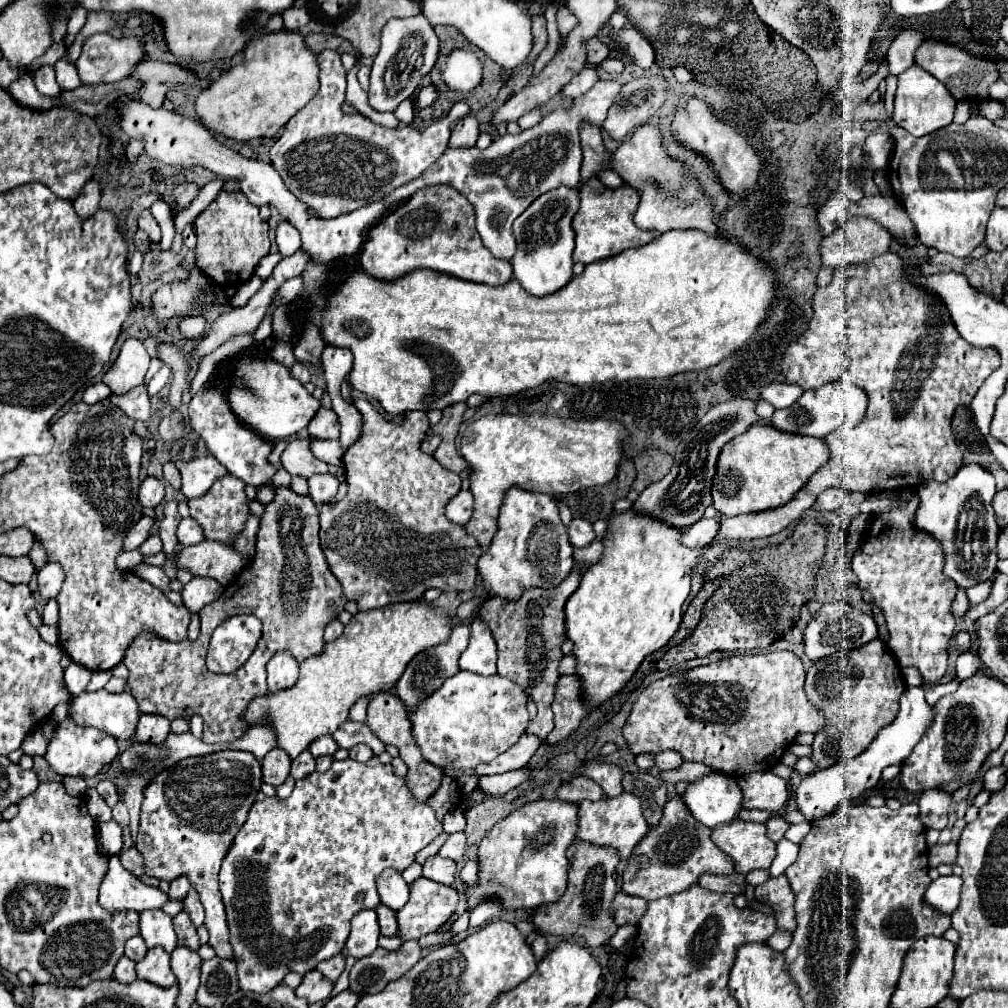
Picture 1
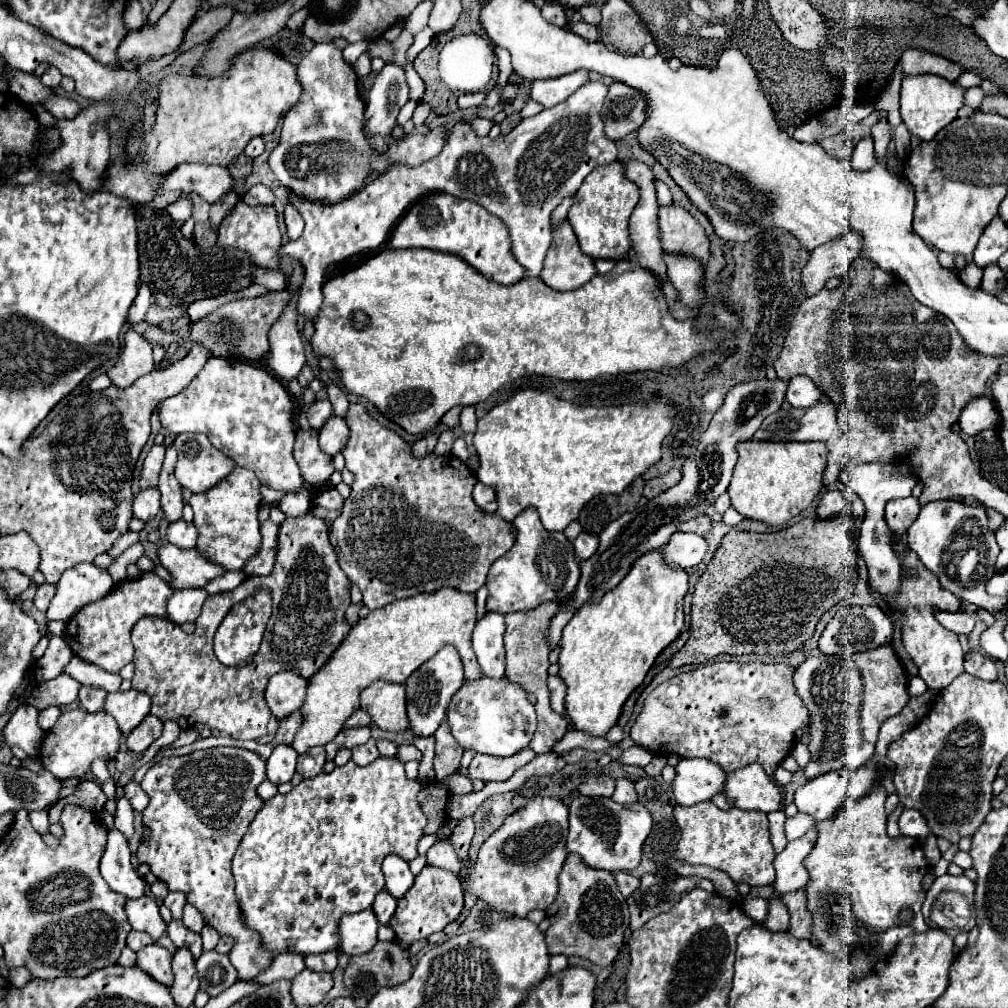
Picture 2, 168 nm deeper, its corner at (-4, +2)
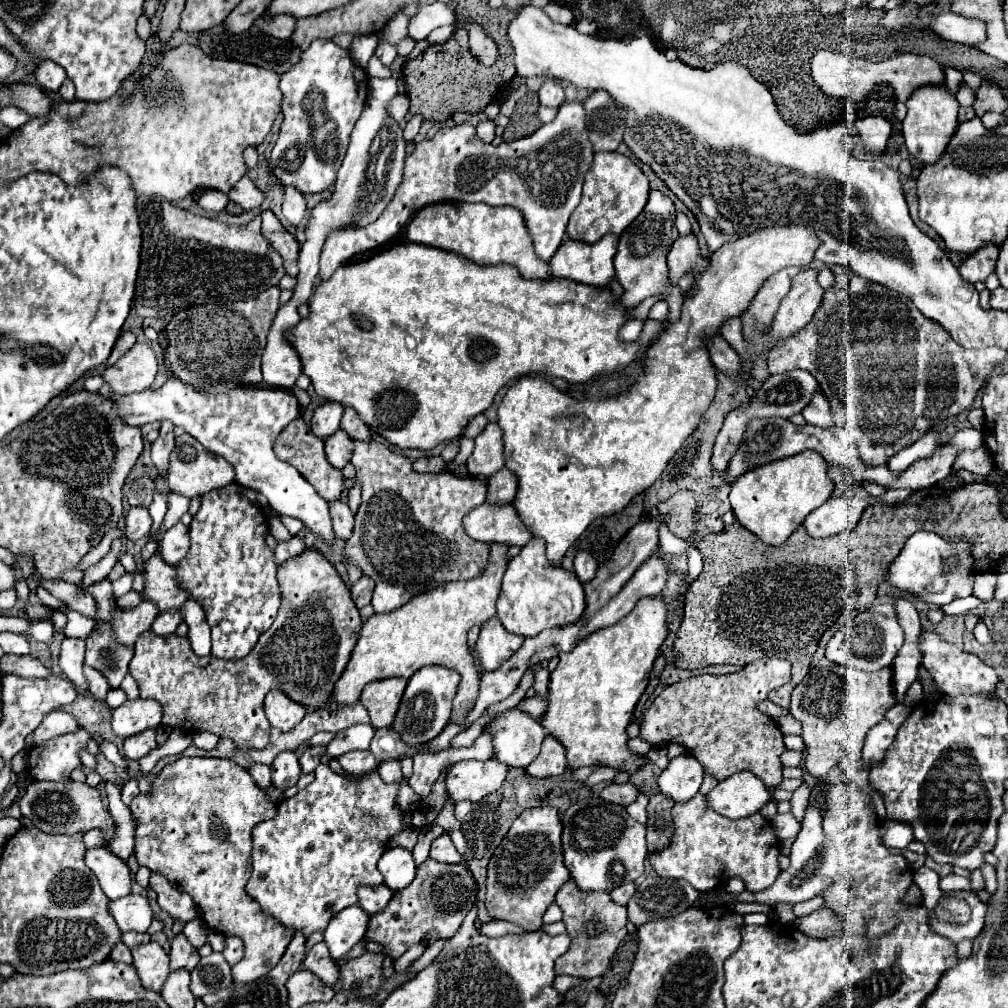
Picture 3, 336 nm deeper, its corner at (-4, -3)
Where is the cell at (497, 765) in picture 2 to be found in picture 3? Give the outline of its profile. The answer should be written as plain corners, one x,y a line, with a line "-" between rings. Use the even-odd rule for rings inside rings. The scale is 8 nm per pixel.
462,760
450,766
446,778
446,794
450,802
478,802
480,798
496,792
504,778
508,766
498,760

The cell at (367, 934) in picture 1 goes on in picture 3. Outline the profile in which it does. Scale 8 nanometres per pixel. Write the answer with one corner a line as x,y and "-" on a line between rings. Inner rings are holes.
360,906
344,908
344,912
336,914
324,930
324,942
334,960
346,956
366,934
368,914

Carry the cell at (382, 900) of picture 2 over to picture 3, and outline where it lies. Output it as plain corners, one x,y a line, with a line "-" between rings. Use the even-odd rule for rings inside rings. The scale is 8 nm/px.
384,884
382,888
360,888
358,892
358,904
368,914
380,912
390,898
392,898
392,890
388,890
388,886

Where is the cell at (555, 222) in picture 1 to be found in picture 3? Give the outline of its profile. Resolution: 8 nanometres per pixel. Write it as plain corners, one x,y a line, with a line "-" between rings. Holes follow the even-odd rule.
608,234
596,244
568,240
550,258
550,268
554,278
570,278
580,284
610,288
616,276
614,254
618,236

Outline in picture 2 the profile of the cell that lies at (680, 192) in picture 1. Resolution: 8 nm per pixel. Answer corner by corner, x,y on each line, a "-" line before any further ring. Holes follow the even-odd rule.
676,201
658,207
658,227
662,247
670,253
684,253
696,257
700,263
708,261
710,239
704,227

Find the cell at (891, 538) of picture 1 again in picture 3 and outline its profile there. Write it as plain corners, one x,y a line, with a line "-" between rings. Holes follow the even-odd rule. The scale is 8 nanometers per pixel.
922,632
920,636
920,648
924,652
922,666
932,674
936,688
948,696
960,696
960,694
976,694
976,696
996,696
996,684
998,676
994,668
986,666
982,660
978,660
974,654
964,652
962,648
944,642
936,632

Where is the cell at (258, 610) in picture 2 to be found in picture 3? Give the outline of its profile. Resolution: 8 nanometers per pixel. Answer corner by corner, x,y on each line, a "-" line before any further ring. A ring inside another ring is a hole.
228,484
226,488
212,490
202,496
198,514
190,524
190,550
180,564
176,564
176,582
188,592
190,600
200,602
206,614
206,622
212,630
212,656
214,658
244,658
256,646
260,634
264,634
280,606
280,590
276,582
274,552
266,544
268,524
264,514
240,492
238,484

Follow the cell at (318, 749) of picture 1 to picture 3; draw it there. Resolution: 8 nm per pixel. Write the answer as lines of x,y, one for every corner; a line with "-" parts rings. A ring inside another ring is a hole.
370,724
350,726
334,736
334,740
326,746
326,752
334,758
352,752
352,750
368,750
370,740
374,736
374,728

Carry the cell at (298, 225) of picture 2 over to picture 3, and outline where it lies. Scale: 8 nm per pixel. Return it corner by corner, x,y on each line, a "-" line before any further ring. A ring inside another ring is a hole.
286,186
282,212
284,212
284,216
286,216
286,220
290,224
300,224
308,216
308,208
306,208
304,194
302,192
296,192
296,188
288,188

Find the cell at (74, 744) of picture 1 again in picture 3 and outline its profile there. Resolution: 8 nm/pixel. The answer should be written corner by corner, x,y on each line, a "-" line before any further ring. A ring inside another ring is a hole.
78,728
74,734
50,738
28,750
28,772
34,780
68,780
72,770
80,768
80,750
86,748
90,732

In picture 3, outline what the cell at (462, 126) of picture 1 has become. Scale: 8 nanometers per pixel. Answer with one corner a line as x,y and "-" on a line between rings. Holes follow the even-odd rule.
484,120
484,122
480,122
478,126
476,126
476,132
478,132
478,136
480,138
484,138
486,142
492,142
494,140
494,132
496,132
496,124
492,122
492,120

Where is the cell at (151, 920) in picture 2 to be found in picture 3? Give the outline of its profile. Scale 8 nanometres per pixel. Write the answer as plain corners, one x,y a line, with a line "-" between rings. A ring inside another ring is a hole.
128,894
120,900
108,902
108,912
114,916
122,932
146,932
152,922
152,908
144,896

